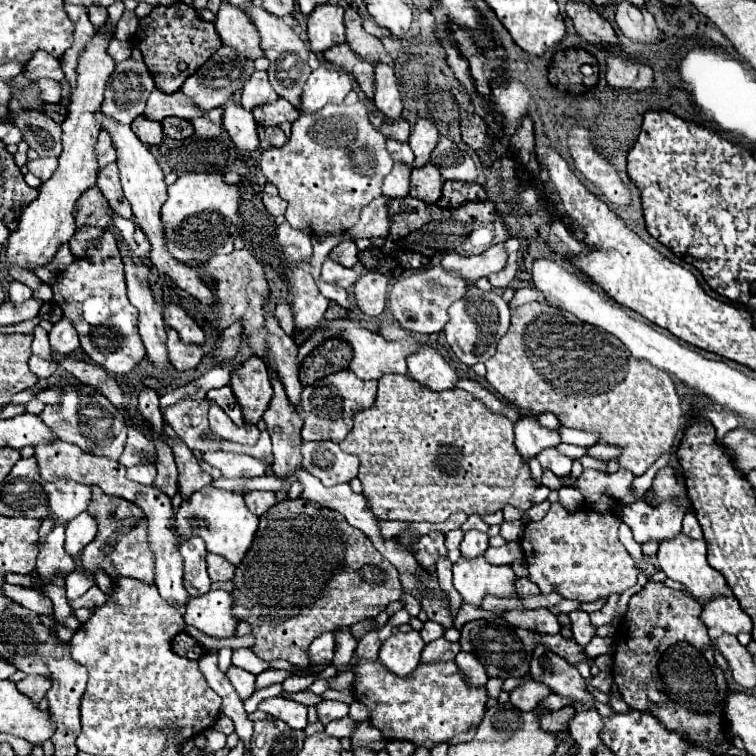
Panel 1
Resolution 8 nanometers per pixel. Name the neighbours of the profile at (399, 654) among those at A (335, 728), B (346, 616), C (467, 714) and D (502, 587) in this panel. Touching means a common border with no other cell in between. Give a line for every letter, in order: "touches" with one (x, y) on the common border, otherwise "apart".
A: apart
B: apart
C: touches (395, 673)
D: apart

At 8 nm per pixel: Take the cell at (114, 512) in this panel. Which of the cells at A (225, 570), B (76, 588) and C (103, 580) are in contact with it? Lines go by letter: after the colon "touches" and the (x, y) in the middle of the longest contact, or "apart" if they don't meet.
A: apart
B: touches (85, 570)
C: touches (103, 571)

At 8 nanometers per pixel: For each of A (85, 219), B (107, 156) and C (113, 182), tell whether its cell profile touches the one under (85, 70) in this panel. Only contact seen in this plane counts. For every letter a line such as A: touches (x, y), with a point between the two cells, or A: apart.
A: touches (75, 205)
B: touches (94, 149)
C: touches (96, 177)

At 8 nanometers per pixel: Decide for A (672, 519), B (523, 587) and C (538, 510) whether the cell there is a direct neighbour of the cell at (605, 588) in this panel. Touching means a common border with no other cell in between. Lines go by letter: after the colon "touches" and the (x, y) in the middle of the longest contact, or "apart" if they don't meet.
A: touches (619, 516)
B: touches (535, 584)
C: touches (540, 519)

